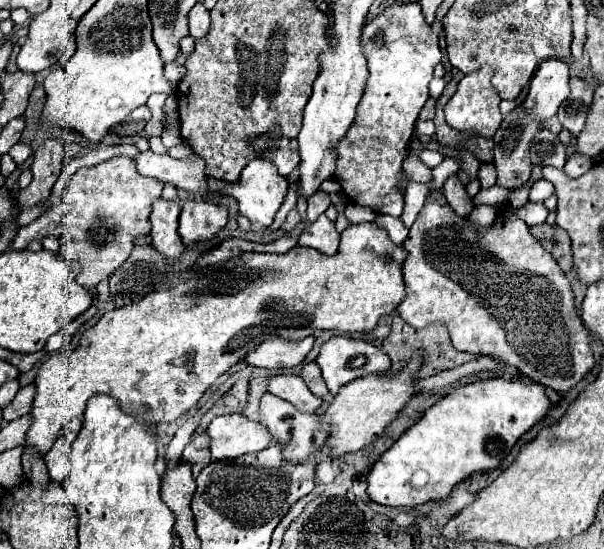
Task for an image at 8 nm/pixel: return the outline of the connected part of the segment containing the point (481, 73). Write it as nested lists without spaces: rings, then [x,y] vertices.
[[[481,67],[479,71],[465,75],[459,85],[455,95],[449,99],[449,103],[443,107],[445,113],[445,121],[449,127],[457,129],[457,131],[477,131],[483,137],[493,137],[499,123],[501,123],[501,111],[499,111],[499,95],[495,89],[491,89],[491,67]]]

